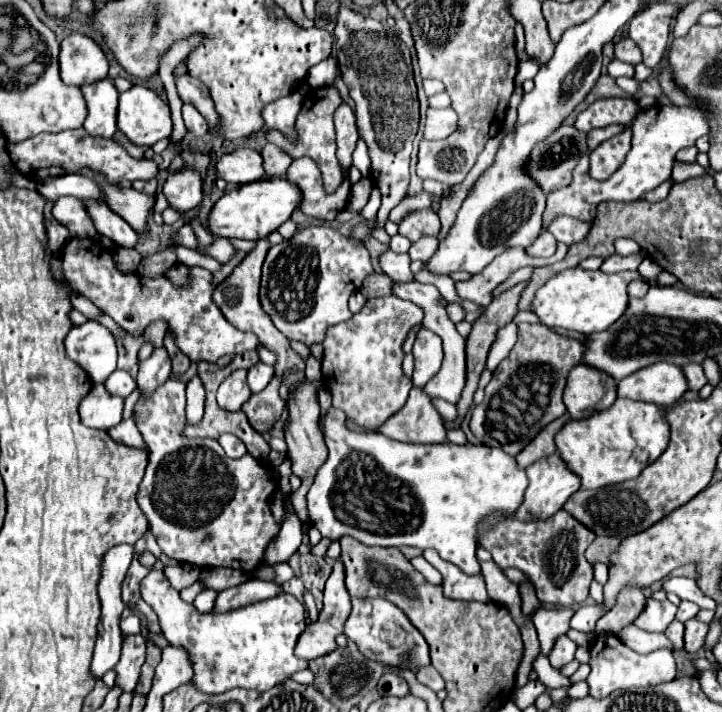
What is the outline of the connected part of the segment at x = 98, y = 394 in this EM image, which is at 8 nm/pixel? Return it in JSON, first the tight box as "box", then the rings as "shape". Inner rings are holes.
{"box":[78,384,124,430],"shape":[[[92,384],[92,390],[88,396],[84,396],[84,402],[80,402],[78,412],[82,424],[90,428],[110,430],[122,420],[122,408],[124,398],[108,394],[104,384]]]}

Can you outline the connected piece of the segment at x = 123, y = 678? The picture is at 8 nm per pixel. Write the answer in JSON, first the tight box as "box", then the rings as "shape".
{"box":[116,634,146,692],"shape":[[[130,634],[122,642],[122,656],[116,664],[116,686],[124,692],[134,692],[140,678],[140,668],[146,660],[146,640],[140,634]]]}

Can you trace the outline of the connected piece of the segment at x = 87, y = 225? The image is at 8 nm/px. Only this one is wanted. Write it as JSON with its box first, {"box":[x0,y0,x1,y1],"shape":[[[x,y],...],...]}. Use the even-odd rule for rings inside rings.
{"box":[52,196,96,238],"shape":[[[62,196],[56,200],[52,214],[62,226],[70,230],[72,238],[94,238],[96,236],[96,228],[82,200],[74,196]]]}

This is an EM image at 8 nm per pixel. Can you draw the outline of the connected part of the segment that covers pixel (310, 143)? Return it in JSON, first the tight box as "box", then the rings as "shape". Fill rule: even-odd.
{"box":[268,86,344,192],"shape":[[[322,86],[316,90],[310,90],[304,96],[304,104],[302,110],[296,118],[296,142],[290,142],[282,132],[270,130],[268,132],[268,142],[280,146],[284,152],[288,152],[292,158],[300,158],[300,156],[310,156],[312,160],[318,162],[320,170],[322,170],[322,178],[324,178],[324,188],[326,192],[334,192],[342,180],[344,180],[344,172],[342,166],[336,158],[336,142],[334,142],[334,122],[332,122],[332,114],[336,112],[336,108],[342,104],[342,96],[338,92],[336,86]]]}

